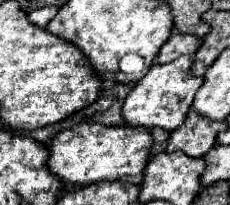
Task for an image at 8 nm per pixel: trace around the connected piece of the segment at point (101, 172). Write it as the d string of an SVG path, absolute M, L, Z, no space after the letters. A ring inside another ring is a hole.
M80 123L72 129L60 131L48 145L48 169L62 183L90 185L100 181L126 181L140 183L144 163L150 159L150 131L140 127L106 127L100 123Z

